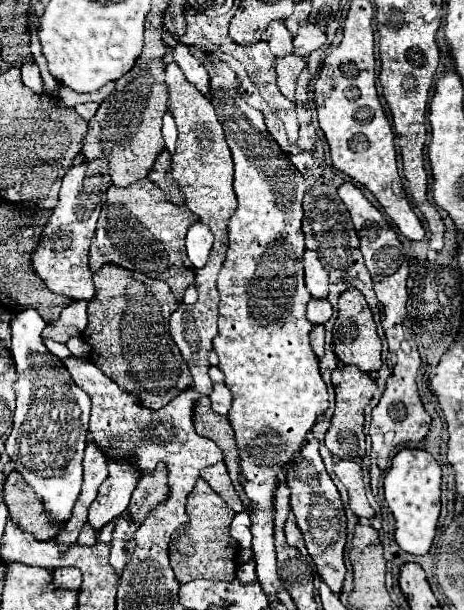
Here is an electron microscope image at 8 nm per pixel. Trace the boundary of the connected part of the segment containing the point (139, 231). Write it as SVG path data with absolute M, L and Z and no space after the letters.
M147 177L131 183L129 187L109 187L107 201L97 221L97 231L89 249L91 271L105 263L117 263L165 281L173 295L181 301L185 289L195 281L195 269L185 253L185 235L199 219L185 203L175 205L167 201L165 193Z

